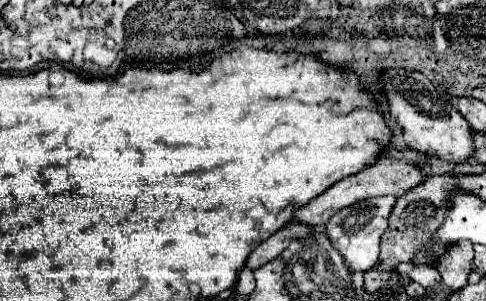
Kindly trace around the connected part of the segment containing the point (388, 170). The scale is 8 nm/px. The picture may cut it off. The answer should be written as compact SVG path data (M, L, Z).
M380 159L376 161L374 165L368 165L370 169L362 169L360 173L356 175L350 175L350 177L344 177L340 179L338 183L334 183L330 189L326 189L324 195L318 195L314 197L308 205L304 205L302 209L296 209L294 213L294 219L308 225L308 227L314 227L314 229L322 229L328 219L338 213L340 209L356 203L356 201L362 201L362 199L368 199L368 197L380 197L380 195L394 195L394 197L400 197L404 195L408 189L416 187L422 179L424 179L424 173L422 169L418 169L416 165L408 165L408 163L402 163L402 161L390 161L390 159Z

